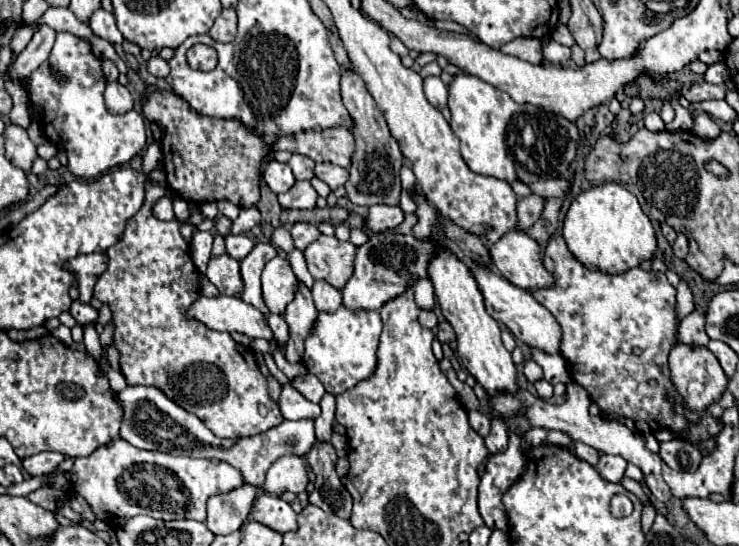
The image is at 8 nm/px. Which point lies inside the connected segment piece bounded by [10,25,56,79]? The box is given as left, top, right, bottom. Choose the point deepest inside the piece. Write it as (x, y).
(37, 51)

